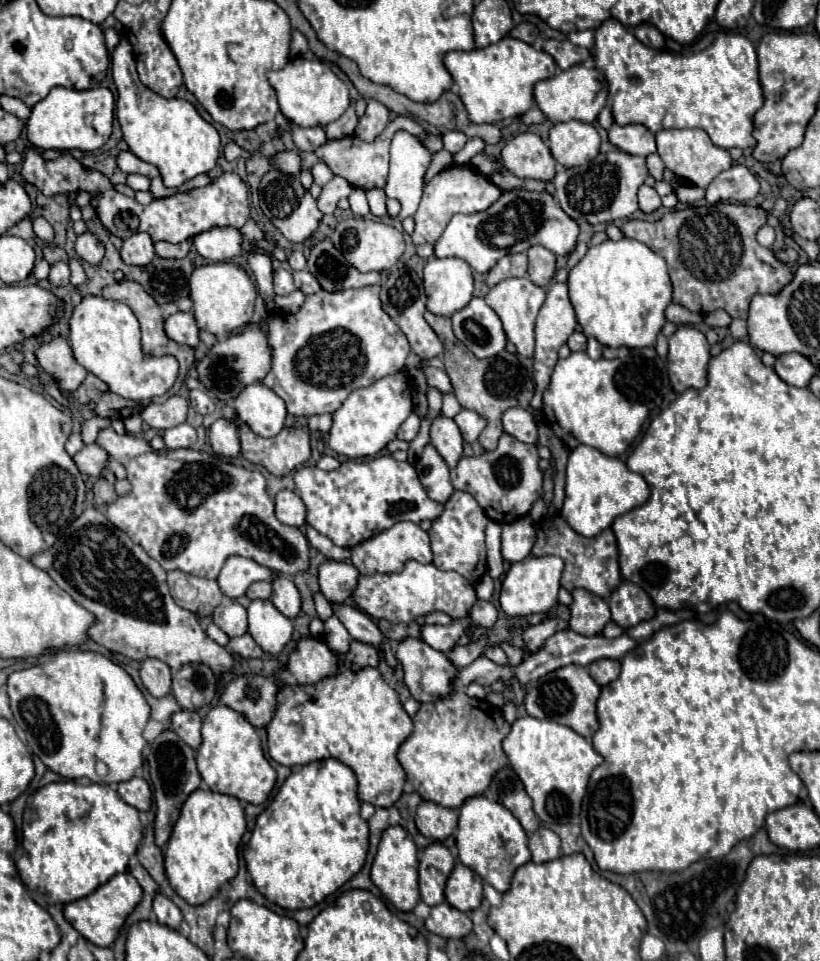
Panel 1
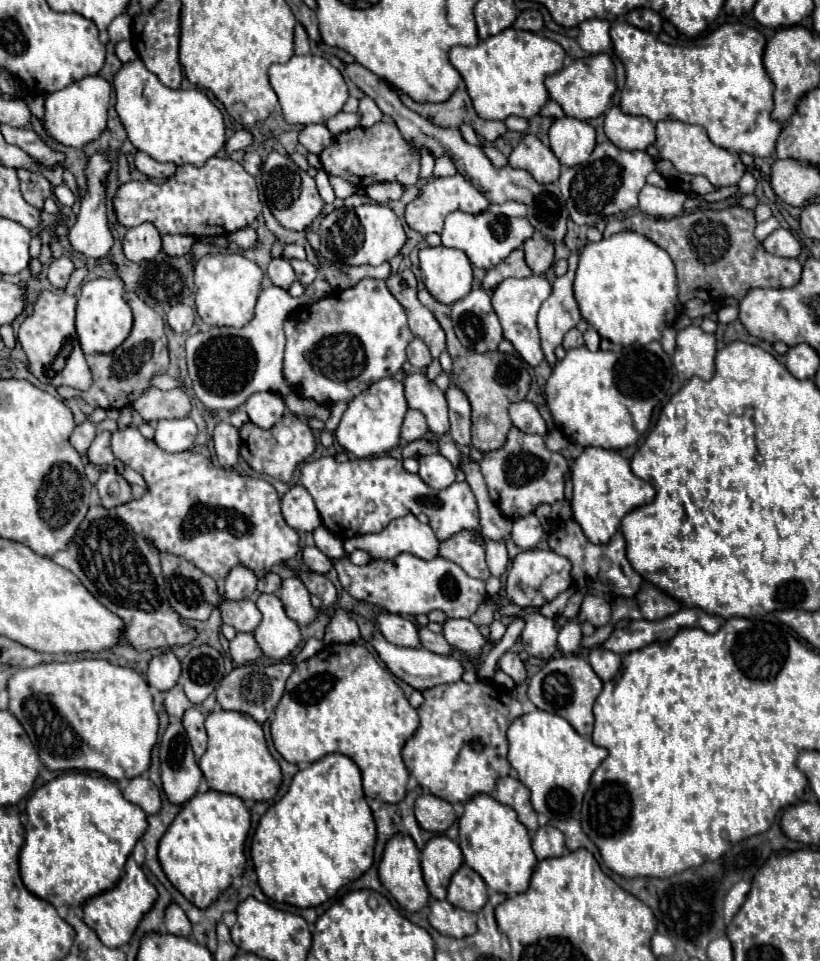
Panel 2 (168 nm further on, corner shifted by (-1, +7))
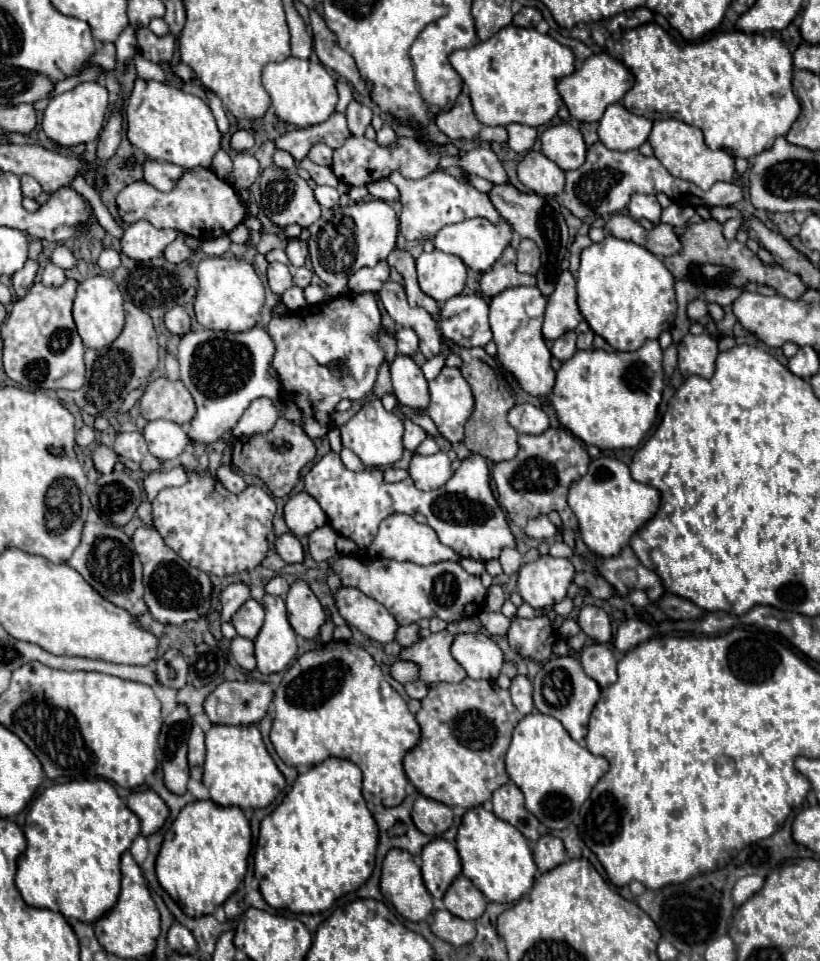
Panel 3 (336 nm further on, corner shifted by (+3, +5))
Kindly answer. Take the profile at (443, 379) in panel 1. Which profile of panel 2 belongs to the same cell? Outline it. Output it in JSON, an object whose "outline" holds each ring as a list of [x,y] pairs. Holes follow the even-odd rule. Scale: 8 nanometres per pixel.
{"outline":[[[414,338],[410,342],[410,346],[408,346],[408,360],[418,370],[424,370],[424,368],[428,368],[432,364],[432,354],[430,354],[428,346],[420,338]]]}

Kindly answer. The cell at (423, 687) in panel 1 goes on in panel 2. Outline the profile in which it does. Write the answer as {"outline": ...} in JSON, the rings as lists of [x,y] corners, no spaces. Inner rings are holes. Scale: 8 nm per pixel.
{"outline":[[[380,612],[380,614],[378,614],[378,624],[376,624],[376,628],[384,634],[384,638],[386,638],[390,644],[420,648],[418,626],[416,626],[412,620],[404,618],[404,616]]]}

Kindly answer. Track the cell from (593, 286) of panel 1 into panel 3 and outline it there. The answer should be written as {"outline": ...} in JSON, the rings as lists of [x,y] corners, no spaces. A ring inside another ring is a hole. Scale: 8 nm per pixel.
{"outline":[[[606,236],[602,242],[592,244],[582,250],[580,270],[578,270],[578,306],[590,328],[602,336],[614,350],[634,352],[646,340],[658,340],[662,330],[670,330],[676,318],[676,296],[674,296],[674,276],[662,264],[658,256],[646,250],[640,244],[618,240],[614,236]]]}

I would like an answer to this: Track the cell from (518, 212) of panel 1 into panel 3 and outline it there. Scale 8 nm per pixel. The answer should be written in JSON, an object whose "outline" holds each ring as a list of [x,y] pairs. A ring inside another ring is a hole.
{"outline":[[[472,218],[472,220],[464,220],[464,222],[458,222],[458,224],[444,226],[436,234],[434,246],[436,246],[436,250],[458,256],[468,268],[472,268],[476,272],[486,272],[500,258],[502,250],[512,242],[512,234],[514,232],[512,232],[512,228],[506,220],[502,220],[500,224],[494,226],[484,218]]]}

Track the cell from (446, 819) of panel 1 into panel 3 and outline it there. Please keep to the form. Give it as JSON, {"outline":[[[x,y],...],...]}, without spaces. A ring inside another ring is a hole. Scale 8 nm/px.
{"outline":[[[418,796],[412,808],[416,828],[428,836],[442,836],[452,826],[452,808],[432,798]]]}

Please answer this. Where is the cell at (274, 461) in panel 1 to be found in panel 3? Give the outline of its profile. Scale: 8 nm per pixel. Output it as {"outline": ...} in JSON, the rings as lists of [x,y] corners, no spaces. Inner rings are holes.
{"outline":[[[280,416],[274,424],[274,428],[266,434],[254,434],[254,436],[242,436],[232,446],[232,466],[238,468],[244,474],[258,476],[266,488],[278,496],[284,498],[292,492],[300,478],[300,470],[316,456],[316,446],[312,438],[302,430],[302,426],[286,420]]]}

